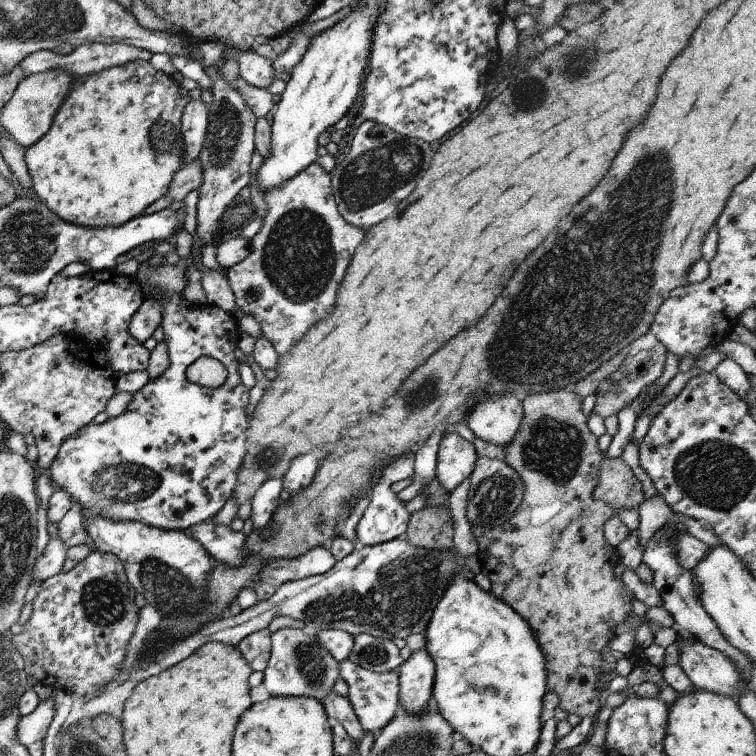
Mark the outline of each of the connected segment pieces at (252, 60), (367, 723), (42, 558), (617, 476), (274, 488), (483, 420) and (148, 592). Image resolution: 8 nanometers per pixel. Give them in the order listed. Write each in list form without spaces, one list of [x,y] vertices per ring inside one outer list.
[[[234,50],[239,52],[239,56],[233,58],[237,62],[238,76],[251,86],[267,90],[267,86],[275,79],[272,58],[260,57],[248,50]]]
[[[348,658],[338,664],[338,676],[345,682],[347,687],[346,699],[349,701],[357,722],[362,731],[372,732],[377,735],[393,717],[401,712],[398,703],[398,670],[376,673],[359,665]]]
[[[59,537],[49,539],[41,553],[34,558],[30,572],[30,584],[34,580],[42,581],[59,573],[63,560],[66,558],[66,549],[67,547],[61,542]]]
[[[621,457],[603,458],[598,483],[592,493],[596,499],[608,504],[614,515],[621,509],[636,510],[644,500],[641,483]]]
[[[281,479],[265,480],[255,489],[255,494],[250,498],[250,519],[253,529],[263,531],[272,520],[277,506],[281,504]]]
[[[511,393],[479,399],[464,416],[464,423],[478,439],[504,446],[520,427],[522,404]]]
[[[95,517],[92,522],[83,518],[81,522],[85,532],[93,541],[94,550],[111,553],[119,559],[124,568],[126,581],[134,593],[143,596],[146,604],[153,606],[159,612],[162,621],[173,617],[176,613],[193,615],[208,600],[207,575],[217,563],[193,537],[185,536],[183,531],[158,529],[137,521],[112,521],[105,517]]]

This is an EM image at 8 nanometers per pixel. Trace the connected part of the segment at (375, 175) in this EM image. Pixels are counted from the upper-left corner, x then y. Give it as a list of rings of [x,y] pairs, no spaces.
[[[369,119],[358,120],[349,152],[336,158],[330,185],[336,211],[351,226],[365,229],[387,218],[427,172],[434,151],[421,139],[404,137]]]

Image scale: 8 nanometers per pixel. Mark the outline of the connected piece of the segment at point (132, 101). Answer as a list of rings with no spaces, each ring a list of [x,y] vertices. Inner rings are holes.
[[[133,59],[121,66],[112,66],[88,75],[75,77],[70,84],[69,92],[64,96],[59,108],[53,115],[49,130],[35,144],[24,150],[24,161],[30,176],[30,194],[39,199],[59,219],[82,227],[114,227],[126,223],[129,219],[139,216],[149,204],[166,193],[172,176],[181,168],[182,132],[180,118],[188,98],[179,96],[180,85],[171,76],[156,71],[147,60]]]

